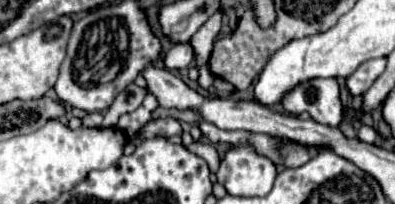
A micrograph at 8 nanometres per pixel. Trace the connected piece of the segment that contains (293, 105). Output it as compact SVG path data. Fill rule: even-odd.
M312 78L300 82L280 100L288 114L308 112L314 122L338 126L342 122L344 106L340 102L340 86L336 78Z

